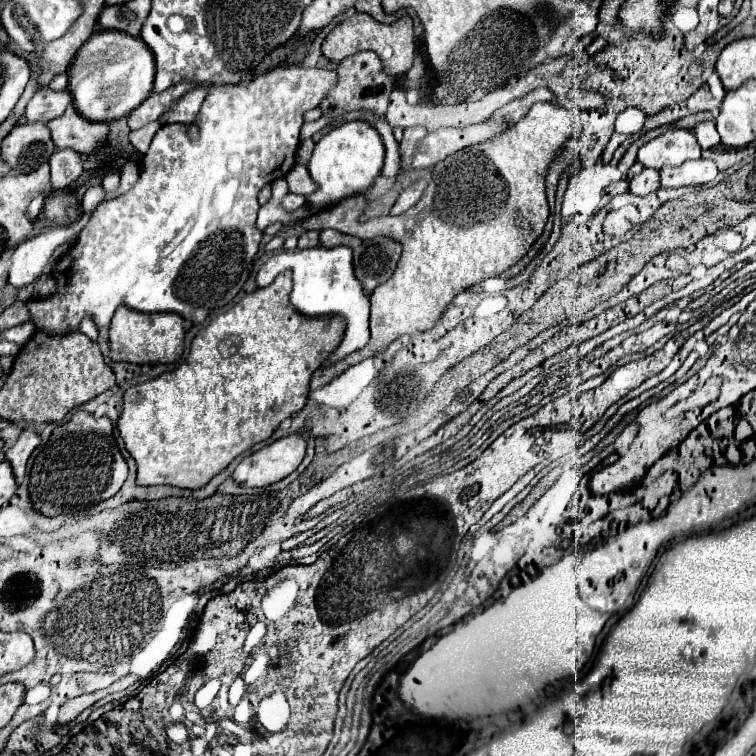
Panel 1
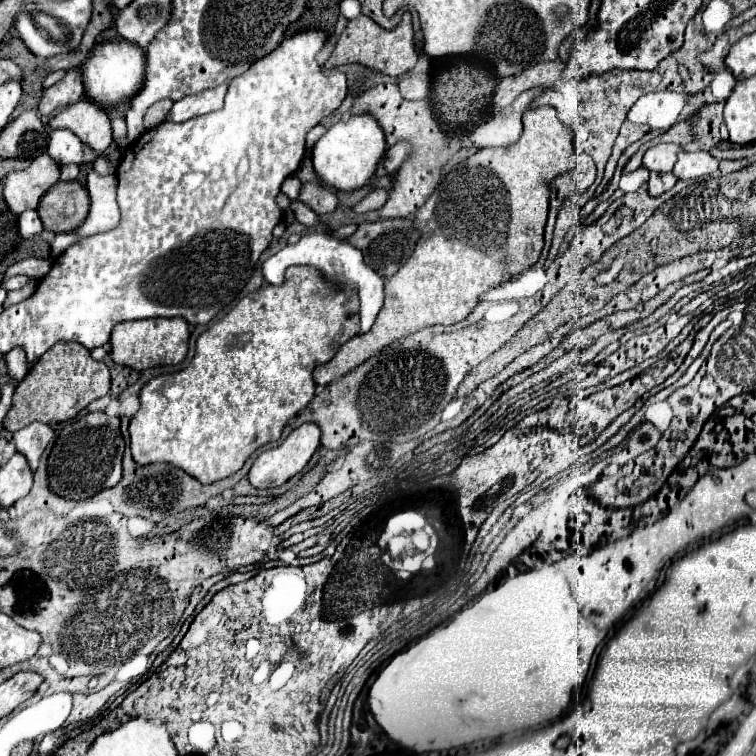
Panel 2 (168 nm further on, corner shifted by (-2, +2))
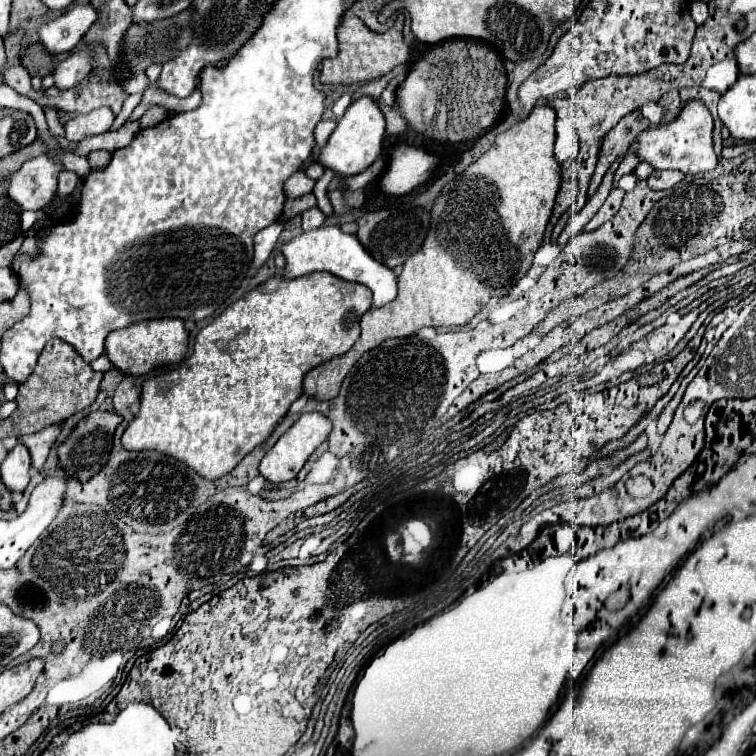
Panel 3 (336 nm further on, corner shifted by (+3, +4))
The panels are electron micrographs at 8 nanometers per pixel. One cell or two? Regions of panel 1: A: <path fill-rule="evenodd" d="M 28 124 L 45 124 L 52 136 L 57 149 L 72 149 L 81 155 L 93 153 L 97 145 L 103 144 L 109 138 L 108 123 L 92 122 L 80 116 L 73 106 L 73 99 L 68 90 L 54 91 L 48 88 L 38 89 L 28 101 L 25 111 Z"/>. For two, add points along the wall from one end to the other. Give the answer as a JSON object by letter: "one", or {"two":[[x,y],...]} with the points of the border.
{"A":{"two":[[72,103],[60,115],[50,119],[45,124]]}}

